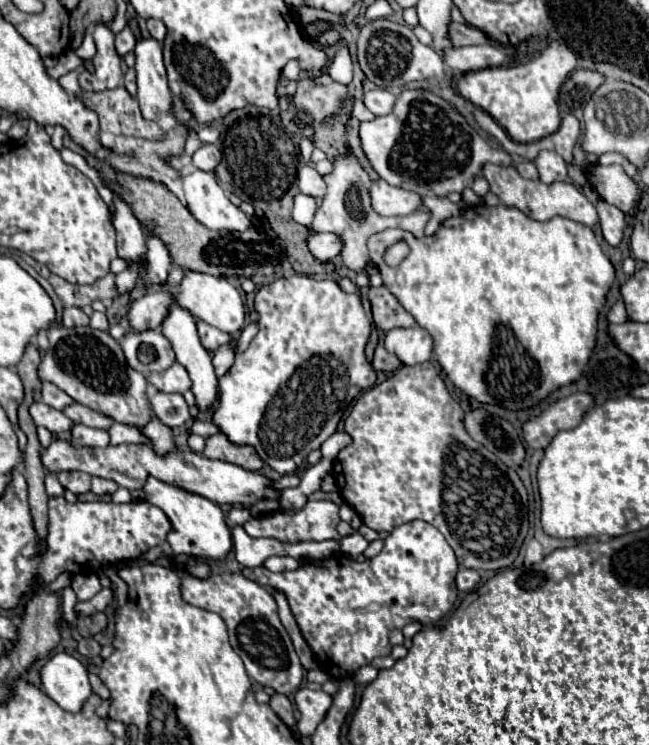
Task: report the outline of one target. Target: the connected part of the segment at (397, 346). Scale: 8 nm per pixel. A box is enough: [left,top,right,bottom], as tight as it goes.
[384,326,432,366]

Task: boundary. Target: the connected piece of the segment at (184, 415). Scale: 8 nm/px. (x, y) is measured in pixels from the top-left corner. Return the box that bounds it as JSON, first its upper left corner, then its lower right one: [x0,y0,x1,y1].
[150,392,190,428]

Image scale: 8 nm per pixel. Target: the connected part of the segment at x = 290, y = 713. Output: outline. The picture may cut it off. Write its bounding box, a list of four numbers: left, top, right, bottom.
[270,694,296,728]

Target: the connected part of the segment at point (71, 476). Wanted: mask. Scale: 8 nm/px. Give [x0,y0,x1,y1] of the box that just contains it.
[58,472,92,494]

